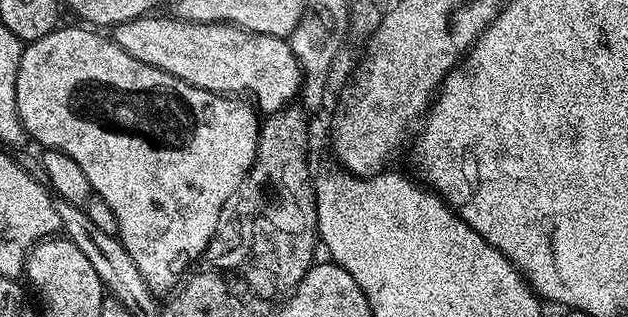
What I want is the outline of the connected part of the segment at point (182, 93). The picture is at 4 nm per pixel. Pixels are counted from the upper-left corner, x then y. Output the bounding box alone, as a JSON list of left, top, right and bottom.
[16,24,261,295]

